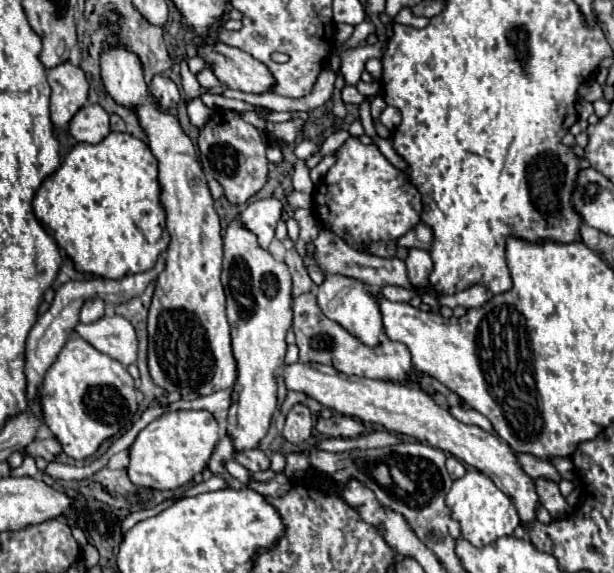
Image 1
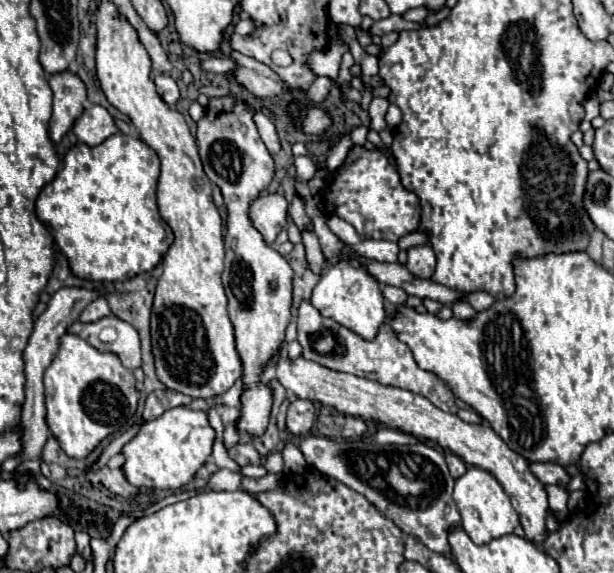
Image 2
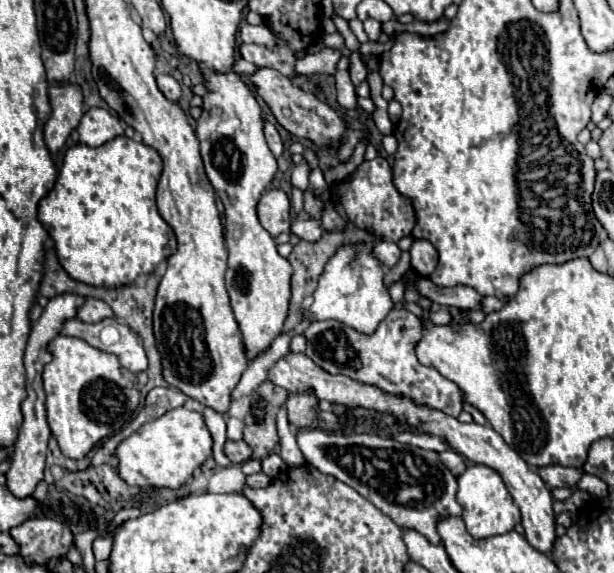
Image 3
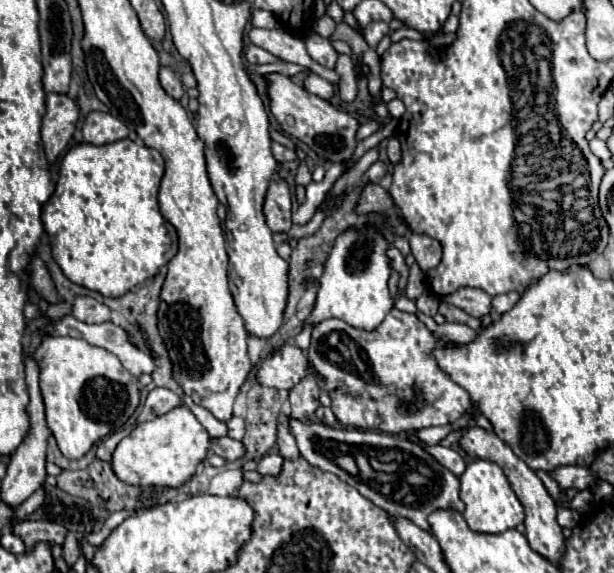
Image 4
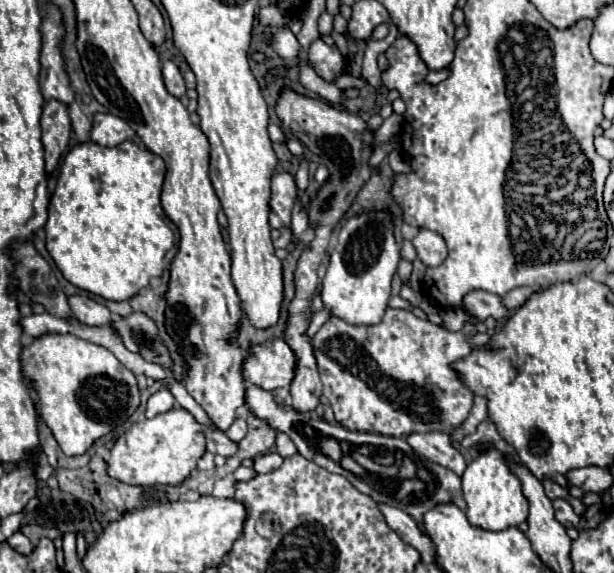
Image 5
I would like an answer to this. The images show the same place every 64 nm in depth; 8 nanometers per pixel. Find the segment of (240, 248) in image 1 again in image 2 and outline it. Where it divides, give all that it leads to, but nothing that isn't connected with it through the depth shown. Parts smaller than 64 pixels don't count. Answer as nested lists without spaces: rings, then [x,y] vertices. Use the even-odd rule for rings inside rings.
[[[234,96],[212,98],[206,116],[198,122],[198,150],[204,164],[204,172],[224,196],[228,206],[228,222],[224,234],[226,258],[224,258],[224,290],[228,296],[228,314],[234,326],[236,350],[242,360],[242,396],[240,418],[236,428],[246,438],[264,434],[272,410],[272,388],[262,380],[266,364],[274,358],[282,344],[286,326],[292,320],[292,268],[282,254],[272,250],[262,234],[252,226],[248,208],[254,198],[268,188],[274,178],[274,160],[260,140],[258,128],[252,122],[254,112],[248,104],[236,104]]]

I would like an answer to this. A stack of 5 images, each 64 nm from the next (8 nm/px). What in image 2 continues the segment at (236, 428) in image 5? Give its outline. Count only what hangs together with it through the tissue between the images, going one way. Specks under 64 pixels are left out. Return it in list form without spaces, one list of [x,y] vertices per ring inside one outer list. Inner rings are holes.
[[[236,422],[228,424],[226,430],[224,430],[224,448],[230,450],[232,446],[236,446],[240,442],[240,432],[236,430]]]

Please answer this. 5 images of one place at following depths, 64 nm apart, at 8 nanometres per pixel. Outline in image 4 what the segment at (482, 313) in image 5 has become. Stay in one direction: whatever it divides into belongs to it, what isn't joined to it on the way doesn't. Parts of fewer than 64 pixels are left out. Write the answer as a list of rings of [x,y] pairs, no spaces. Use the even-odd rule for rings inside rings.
[[[460,288],[456,294],[448,294],[448,298],[440,298],[440,302],[454,304],[474,318],[480,318],[490,312],[490,300],[492,300],[492,296],[488,296],[476,288]]]

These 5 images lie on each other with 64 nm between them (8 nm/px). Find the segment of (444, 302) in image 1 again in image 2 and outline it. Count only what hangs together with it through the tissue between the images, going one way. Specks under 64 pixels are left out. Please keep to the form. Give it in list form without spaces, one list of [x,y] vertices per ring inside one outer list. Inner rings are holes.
[[[470,292],[470,294],[464,294],[464,298],[460,298],[462,302],[468,302],[474,310],[486,310],[494,304],[494,298],[490,294],[484,294],[484,292]]]

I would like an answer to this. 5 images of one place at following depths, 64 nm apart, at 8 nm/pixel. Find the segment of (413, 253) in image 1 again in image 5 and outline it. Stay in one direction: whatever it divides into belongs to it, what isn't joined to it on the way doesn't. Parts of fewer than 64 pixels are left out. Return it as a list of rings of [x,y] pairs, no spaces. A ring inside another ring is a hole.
[[[420,230],[412,238],[412,244],[424,266],[438,266],[440,262],[444,262],[446,254],[448,254],[444,238],[430,230]]]

